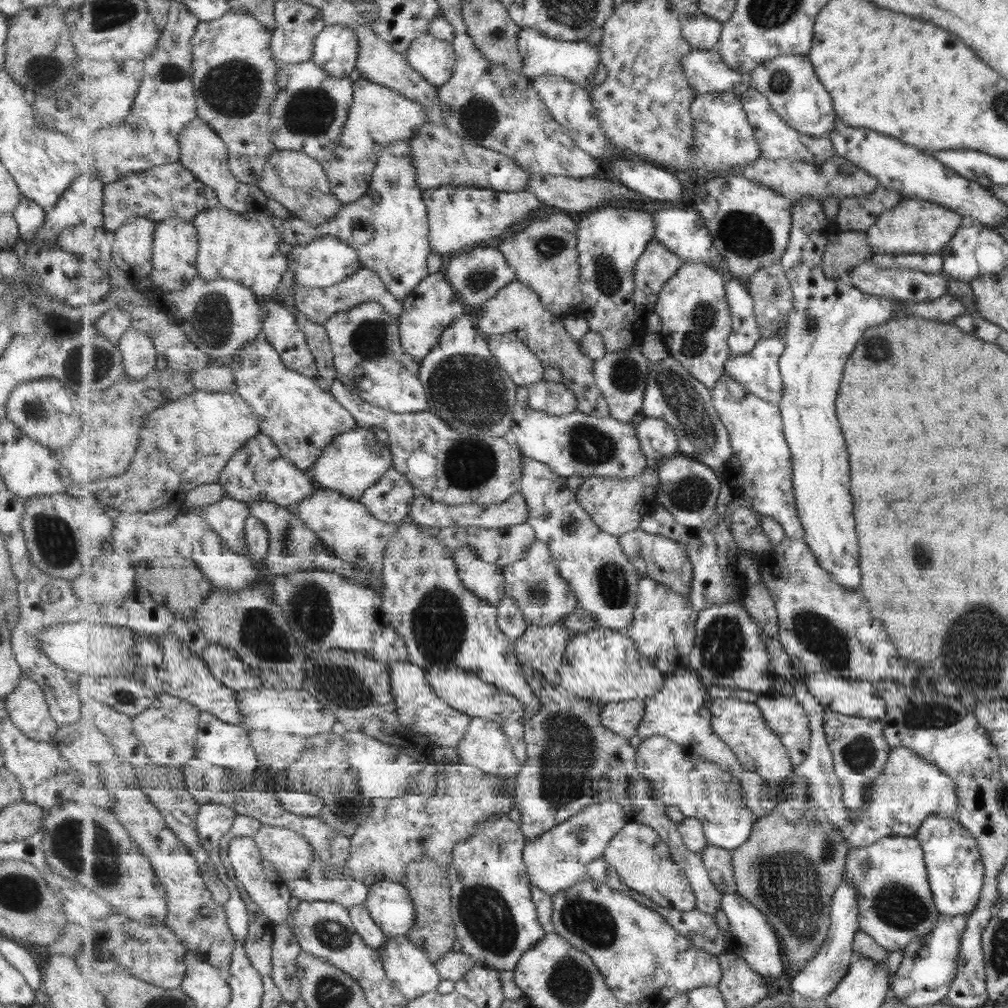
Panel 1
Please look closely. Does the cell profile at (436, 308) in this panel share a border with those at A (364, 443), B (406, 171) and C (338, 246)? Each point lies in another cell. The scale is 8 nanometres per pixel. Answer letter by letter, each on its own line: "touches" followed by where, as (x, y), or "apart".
A: apart
B: touches (416, 286)
C: apart

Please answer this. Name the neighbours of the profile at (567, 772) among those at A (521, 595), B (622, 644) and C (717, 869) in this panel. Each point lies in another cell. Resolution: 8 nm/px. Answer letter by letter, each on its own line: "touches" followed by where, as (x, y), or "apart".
A: apart
B: touches (569, 691)
C: touches (710, 876)

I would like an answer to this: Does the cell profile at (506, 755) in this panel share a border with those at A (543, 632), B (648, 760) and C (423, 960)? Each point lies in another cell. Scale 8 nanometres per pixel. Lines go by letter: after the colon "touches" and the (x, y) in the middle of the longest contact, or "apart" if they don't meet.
A: apart
B: apart
C: apart

